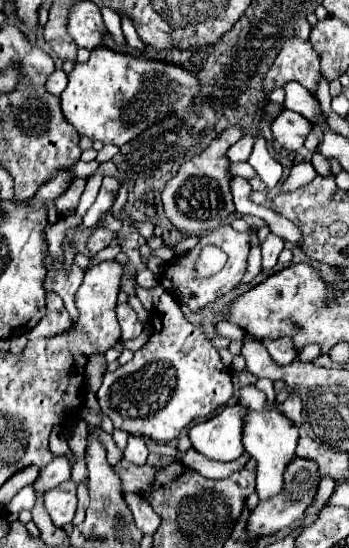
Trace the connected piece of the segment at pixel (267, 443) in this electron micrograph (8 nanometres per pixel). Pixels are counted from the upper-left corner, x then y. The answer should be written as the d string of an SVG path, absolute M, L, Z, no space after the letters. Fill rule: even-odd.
M258 379L256 387L266 393L266 407L262 411L248 411L244 417L244 427L242 427L242 443L244 451L258 461L258 471L256 471L256 491L260 499L268 499L276 495L282 487L282 475L288 467L288 463L294 459L294 449L298 443L298 429L296 425L286 419L278 409L276 409L276 395L270 379Z

